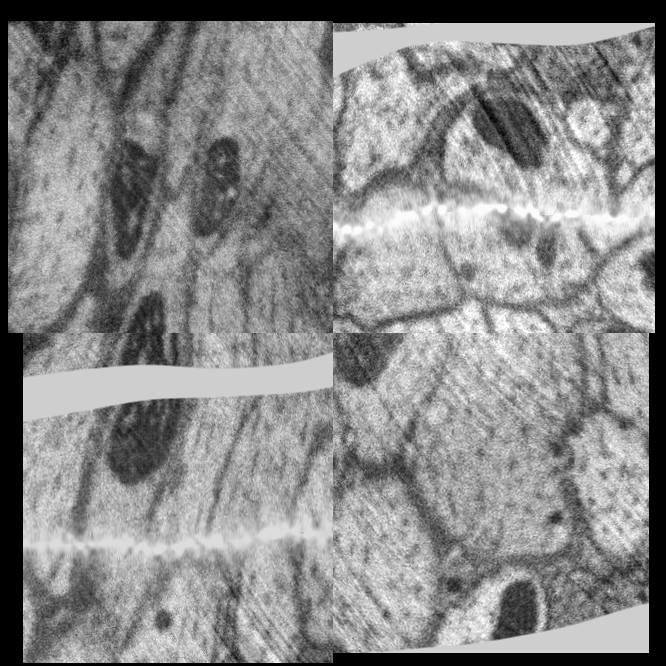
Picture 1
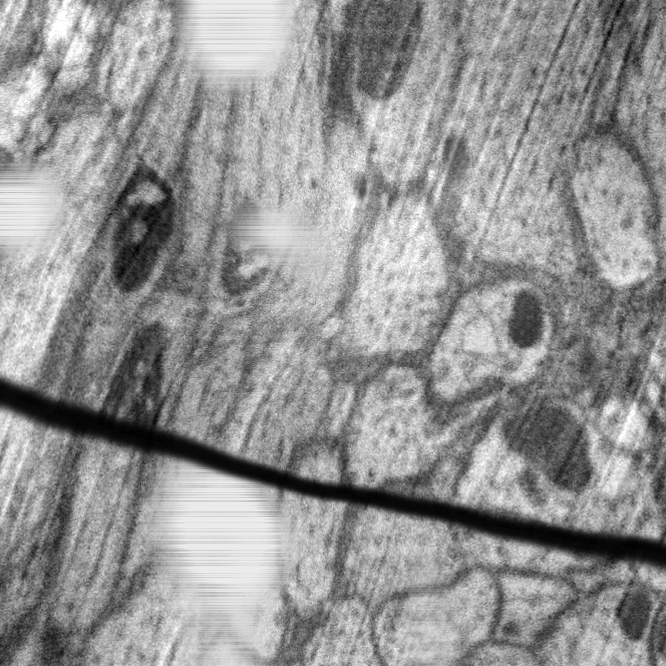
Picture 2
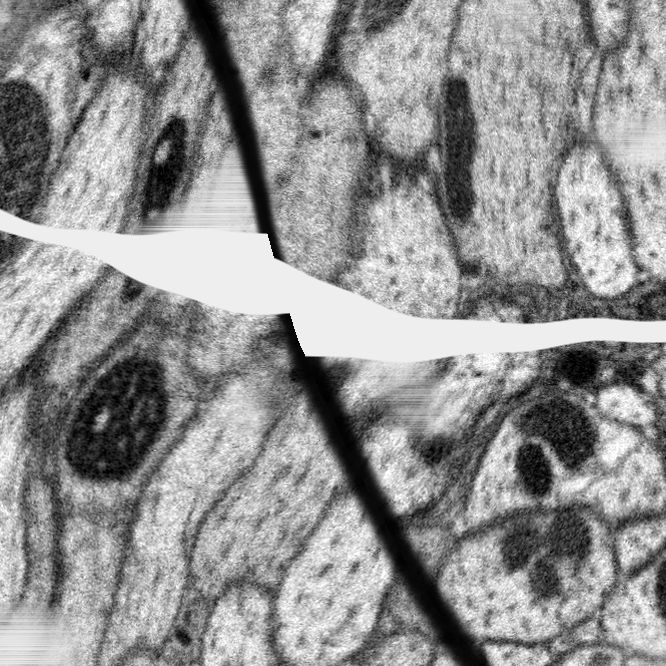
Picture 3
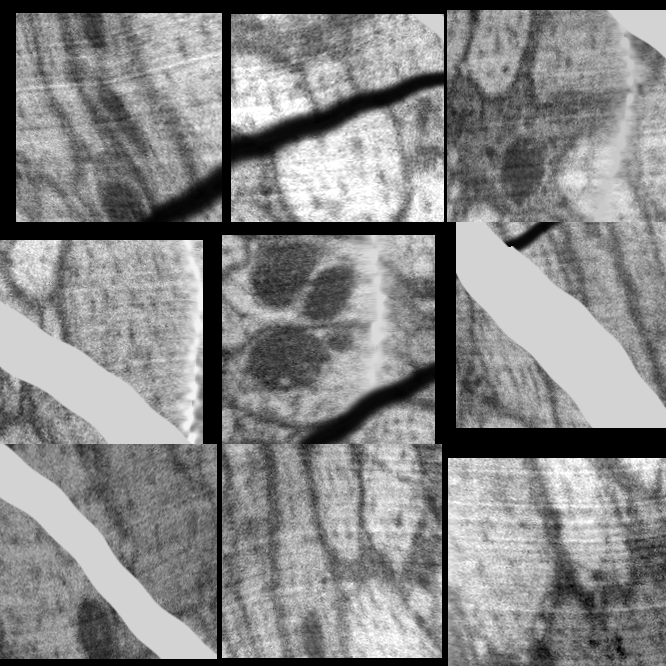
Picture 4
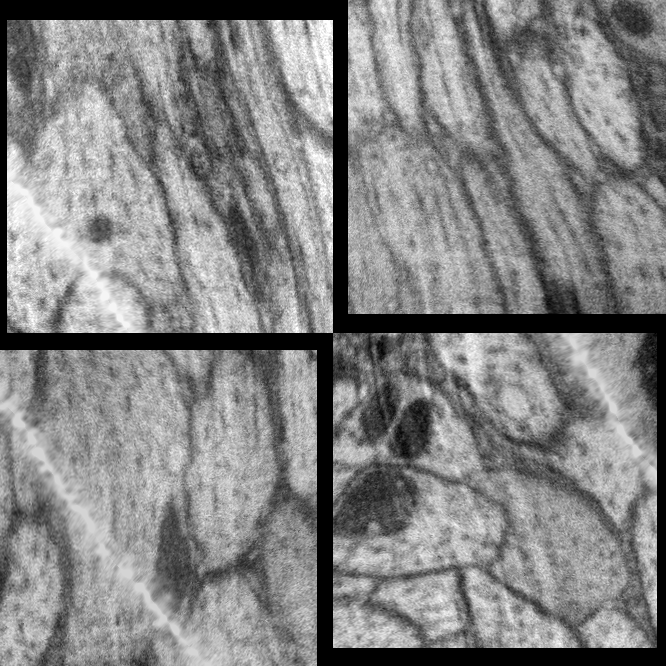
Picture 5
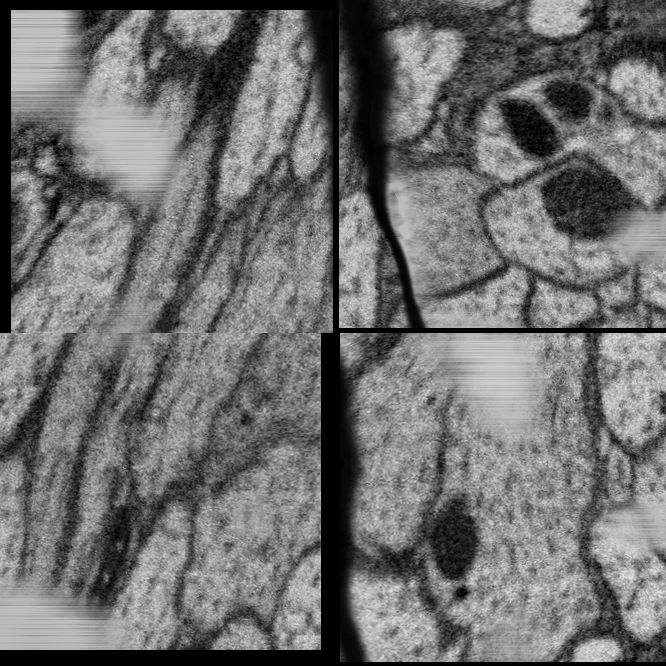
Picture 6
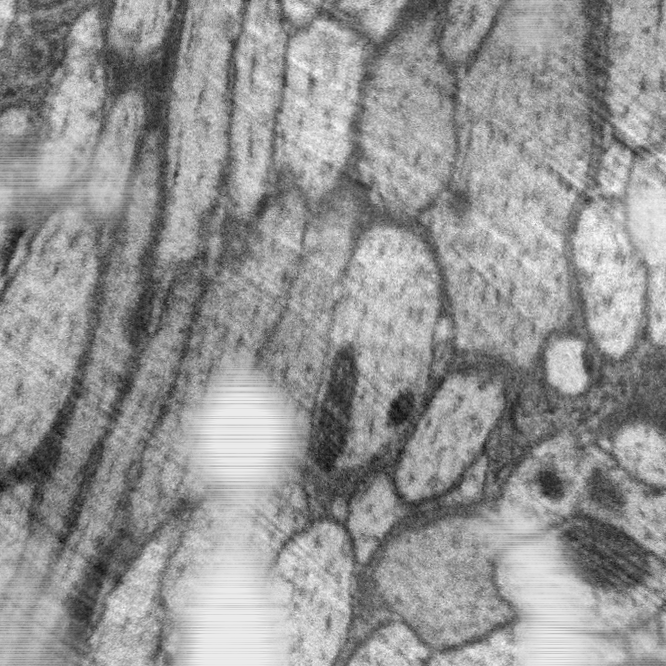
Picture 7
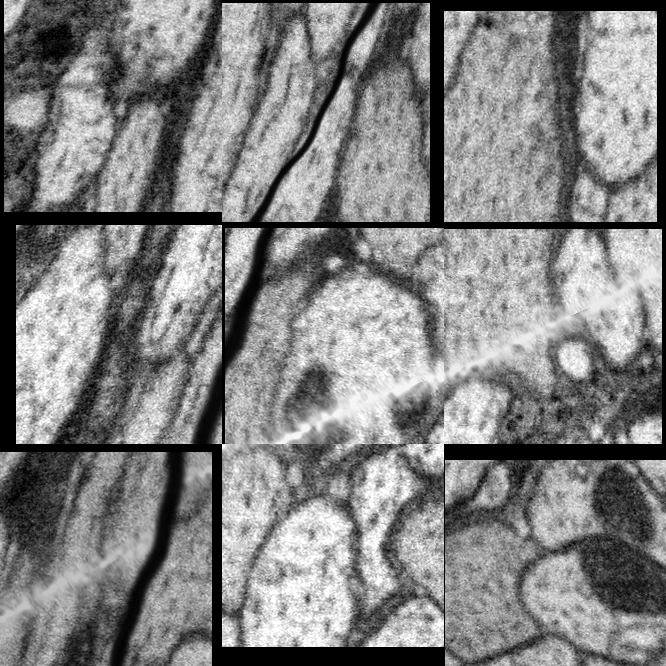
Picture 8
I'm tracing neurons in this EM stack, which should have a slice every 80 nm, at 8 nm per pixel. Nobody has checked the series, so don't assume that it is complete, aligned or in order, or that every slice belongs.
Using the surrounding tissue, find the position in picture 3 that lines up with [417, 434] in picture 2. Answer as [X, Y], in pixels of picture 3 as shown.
[417, 460]

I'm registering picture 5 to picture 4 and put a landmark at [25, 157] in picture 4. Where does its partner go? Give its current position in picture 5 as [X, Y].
[134, 35]

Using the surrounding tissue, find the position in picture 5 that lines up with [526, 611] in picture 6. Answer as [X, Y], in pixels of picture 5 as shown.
[116, 650]

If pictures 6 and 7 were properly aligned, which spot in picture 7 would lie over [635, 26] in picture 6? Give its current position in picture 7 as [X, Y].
[629, 384]

